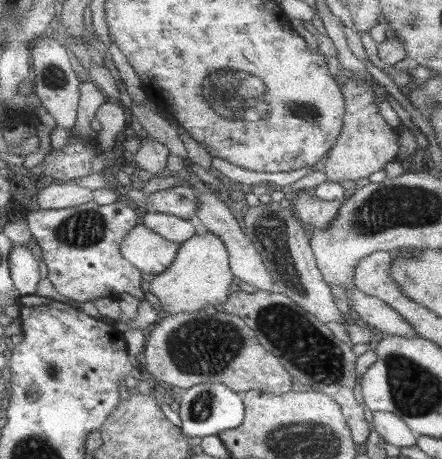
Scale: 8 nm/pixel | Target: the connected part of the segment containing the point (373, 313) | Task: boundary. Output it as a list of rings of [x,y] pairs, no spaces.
[[[351,288],[351,290],[345,292],[349,306],[368,325],[379,328],[383,332],[383,335],[395,335],[407,338],[419,336],[417,329],[409,323],[408,319],[403,314],[395,311],[385,301],[369,295],[359,288]]]

